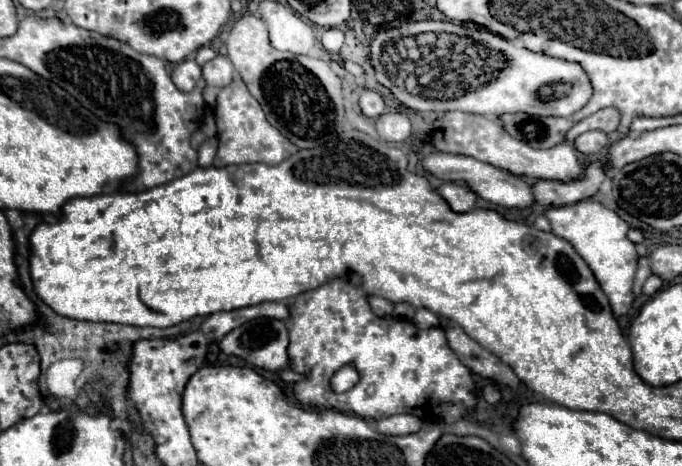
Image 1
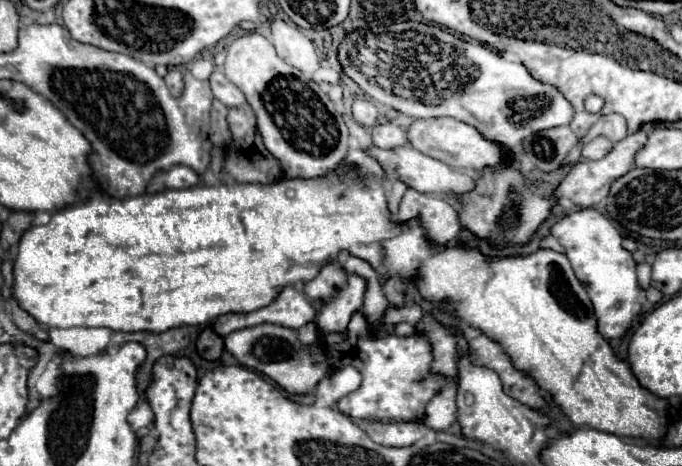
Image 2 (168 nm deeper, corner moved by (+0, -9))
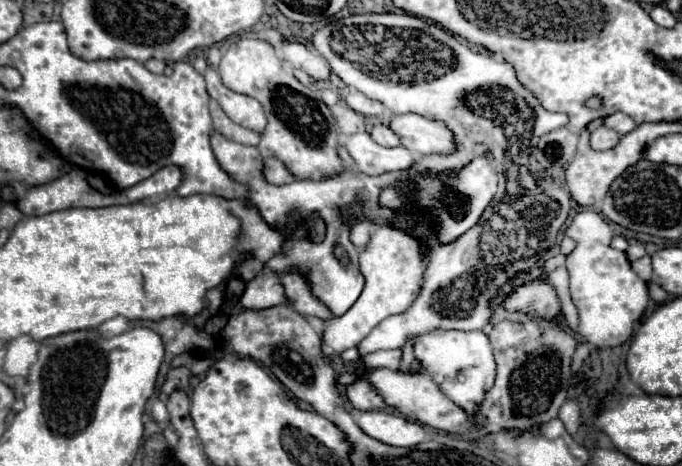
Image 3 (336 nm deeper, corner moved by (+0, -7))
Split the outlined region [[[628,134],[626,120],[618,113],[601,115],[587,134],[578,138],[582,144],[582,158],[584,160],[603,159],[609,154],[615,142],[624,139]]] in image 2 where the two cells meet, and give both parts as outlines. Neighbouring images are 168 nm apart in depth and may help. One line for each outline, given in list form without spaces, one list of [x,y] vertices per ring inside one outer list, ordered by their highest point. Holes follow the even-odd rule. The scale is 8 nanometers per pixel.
[[[610,113],[608,115],[601,115],[587,134],[578,138],[578,144],[587,144],[595,137],[605,136],[613,144],[620,139],[624,139],[628,134],[628,127],[626,120],[618,113]]]
[[[605,136],[595,137],[589,143],[582,144],[582,158],[584,160],[603,159],[605,155],[609,154],[613,145],[613,142]]]

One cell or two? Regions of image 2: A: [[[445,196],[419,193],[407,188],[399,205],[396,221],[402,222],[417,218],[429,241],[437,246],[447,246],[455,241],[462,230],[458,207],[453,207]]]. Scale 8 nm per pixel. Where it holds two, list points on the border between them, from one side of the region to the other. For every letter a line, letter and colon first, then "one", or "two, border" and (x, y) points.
A: one

